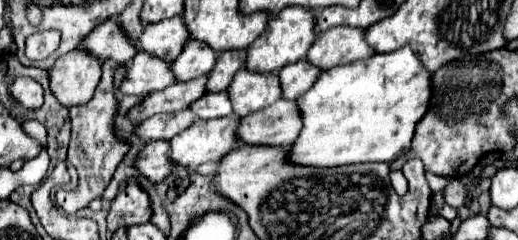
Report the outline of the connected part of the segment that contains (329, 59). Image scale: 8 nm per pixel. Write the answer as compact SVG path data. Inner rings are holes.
M351 26L325 30L323 34L317 34L305 60L321 70L329 70L339 64L351 64L357 60L367 60L375 52L371 52L371 46L367 46L363 32L365 30L355 30Z

